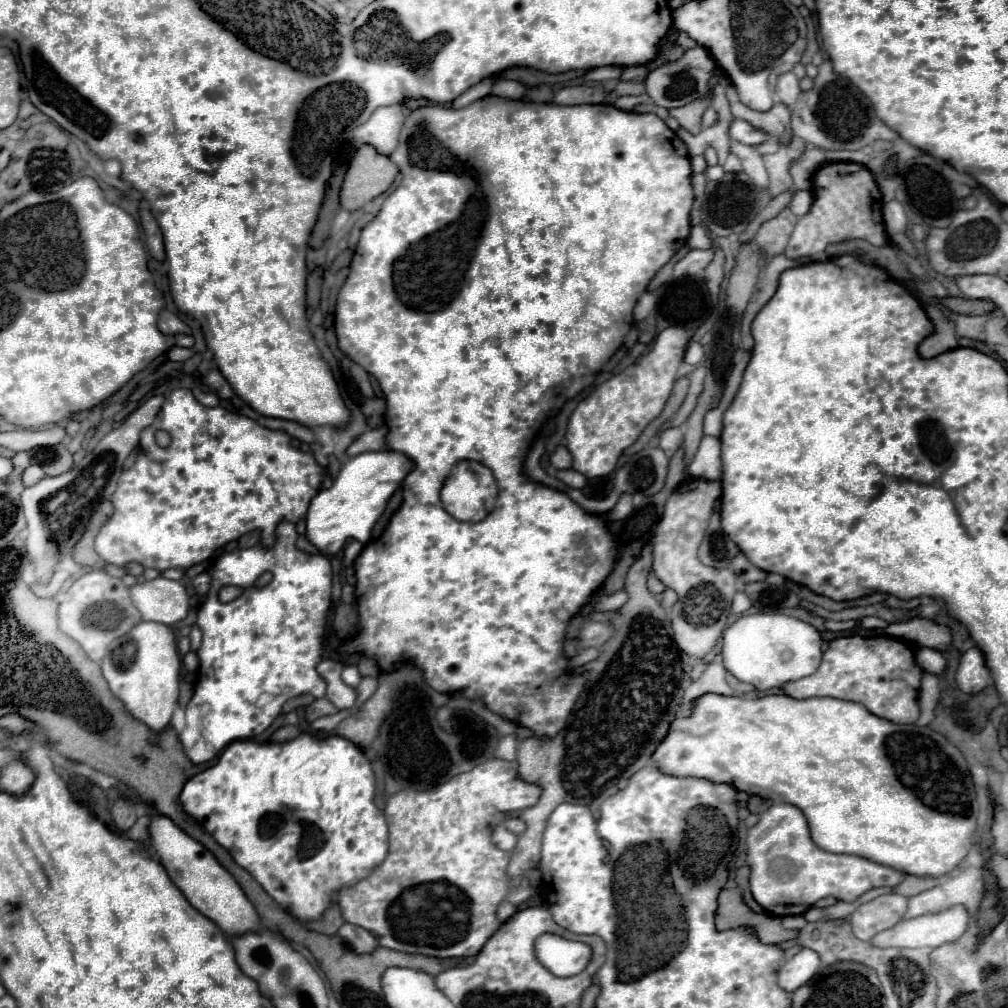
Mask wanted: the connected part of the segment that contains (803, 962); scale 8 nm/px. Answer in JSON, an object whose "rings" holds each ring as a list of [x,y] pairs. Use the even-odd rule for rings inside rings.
{"rings":[[[803,948],[801,952],[797,952],[791,960],[787,960],[779,968],[779,972],[777,972],[779,980],[777,982],[779,982],[779,986],[783,990],[795,992],[797,988],[801,988],[803,984],[807,984],[815,976],[815,972],[817,972],[819,966],[821,966],[819,956],[813,950]]]}

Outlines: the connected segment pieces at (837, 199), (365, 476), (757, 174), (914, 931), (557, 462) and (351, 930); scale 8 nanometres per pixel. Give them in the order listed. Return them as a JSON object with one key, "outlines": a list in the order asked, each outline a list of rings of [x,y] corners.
{"outlines":[[[[827,162],[813,174],[813,204],[805,216],[799,218],[785,256],[811,256],[817,262],[827,260],[825,246],[849,238],[863,238],[873,246],[891,244],[883,222],[883,196],[867,166],[855,162]]],[[[381,450],[381,452],[365,452],[349,458],[331,488],[323,488],[309,504],[307,510],[307,540],[323,554],[335,556],[345,546],[347,540],[359,540],[367,544],[371,538],[371,528],[377,518],[383,514],[389,496],[401,486],[401,480],[413,468],[413,462],[399,452]]],[[[733,142],[731,152],[739,156],[745,174],[751,176],[751,180],[757,184],[757,188],[767,188],[769,182],[767,182],[767,172],[765,172],[765,166],[763,166],[763,156],[757,152],[757,148]]],[[[953,906],[945,912],[901,920],[897,926],[873,936],[869,944],[875,948],[937,948],[945,942],[957,940],[965,928],[965,908]]],[[[557,446],[549,460],[551,460],[551,464],[553,464],[557,470],[571,468],[571,454],[569,454],[569,450],[567,450],[565,446]]],[[[343,924],[339,928],[339,938],[355,954],[373,954],[373,950],[377,950],[377,946],[379,946],[379,942],[377,942],[377,938],[373,938],[373,934],[369,934],[367,930],[363,930],[359,926],[351,926],[351,924]]]]}

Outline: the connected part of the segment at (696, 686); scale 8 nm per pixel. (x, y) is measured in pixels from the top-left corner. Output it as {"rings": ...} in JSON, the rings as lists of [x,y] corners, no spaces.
{"rings":[[[717,654],[705,668],[705,672],[693,680],[689,684],[689,690],[685,690],[685,698],[683,698],[683,704],[681,704],[681,714],[689,714],[689,708],[691,708],[691,702],[705,694],[705,692],[715,692],[715,694],[733,694],[733,690],[729,688],[729,684],[725,682],[725,666],[723,666],[723,658],[721,654]]]}

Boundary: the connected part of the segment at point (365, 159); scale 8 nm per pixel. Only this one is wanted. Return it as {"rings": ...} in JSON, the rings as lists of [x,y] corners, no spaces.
{"rings":[[[363,144],[345,174],[341,188],[341,206],[345,210],[359,210],[393,184],[397,176],[397,166],[373,146]]]}

